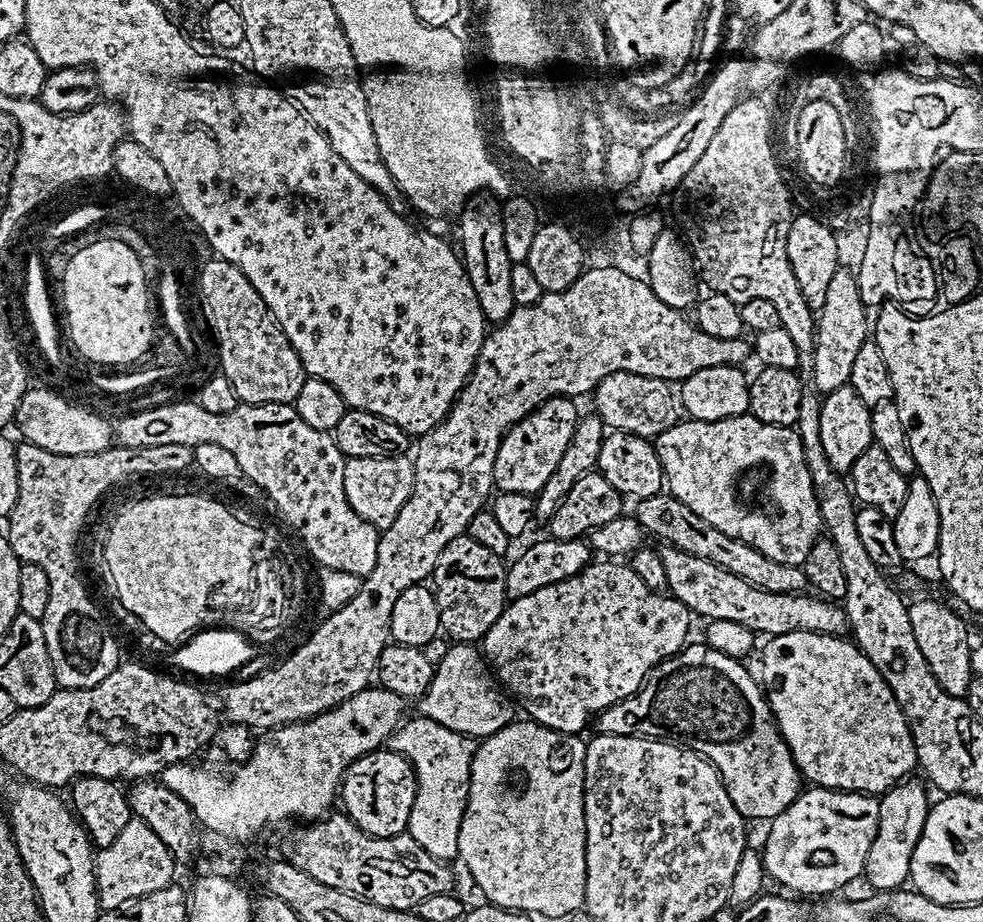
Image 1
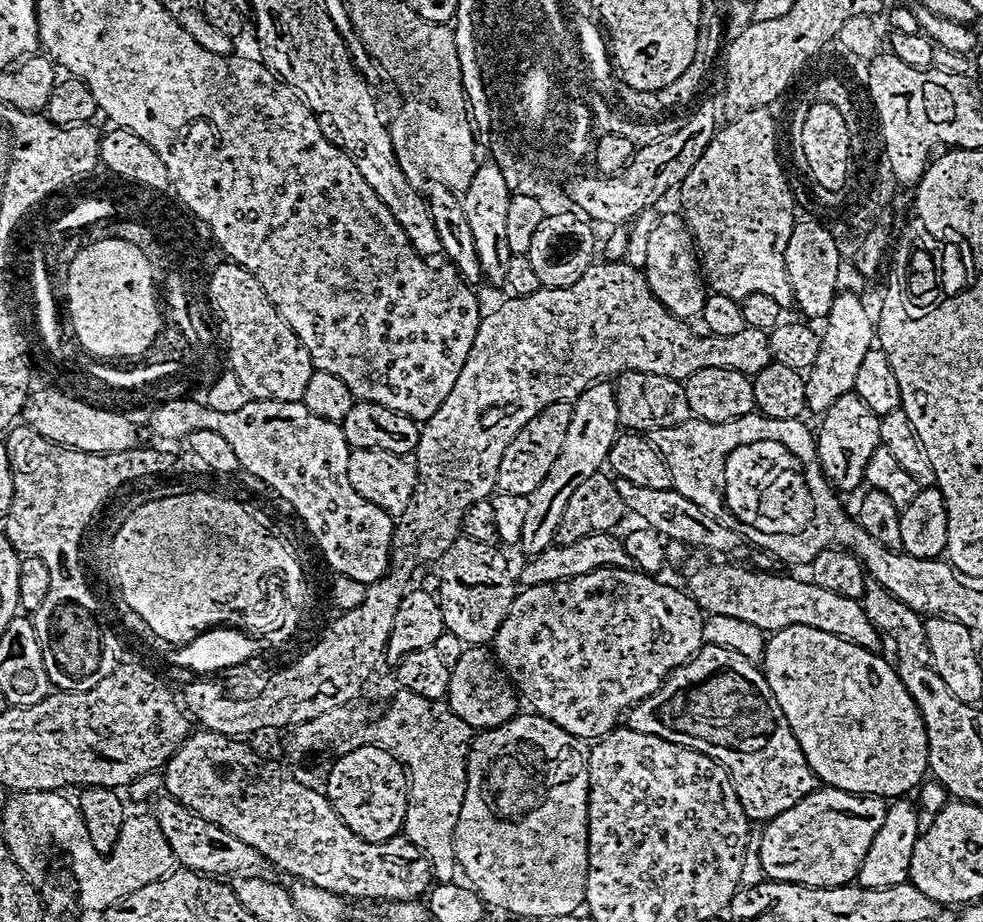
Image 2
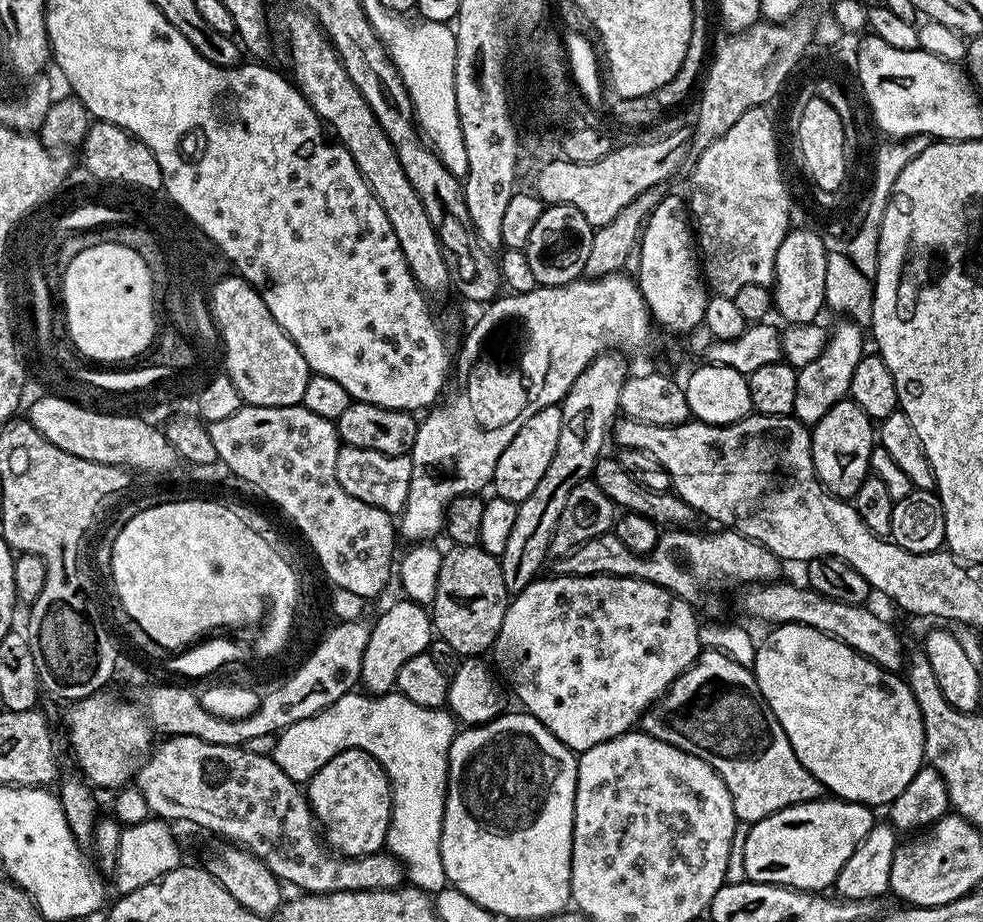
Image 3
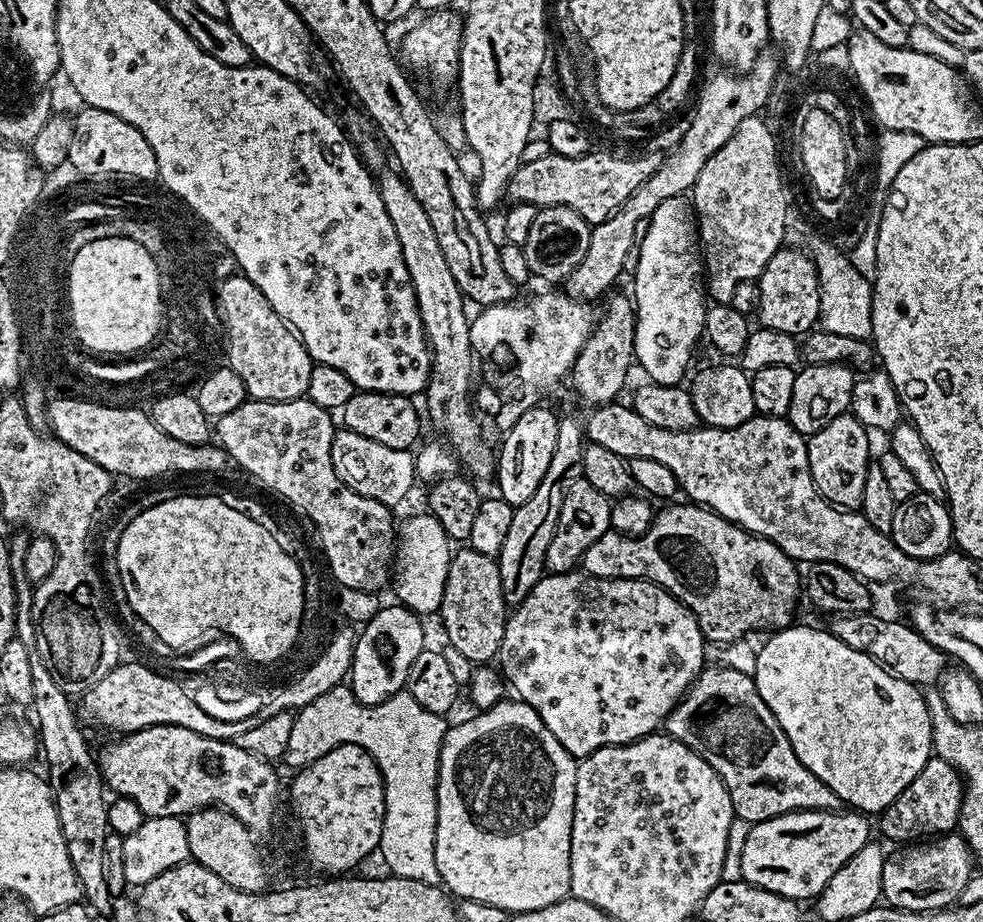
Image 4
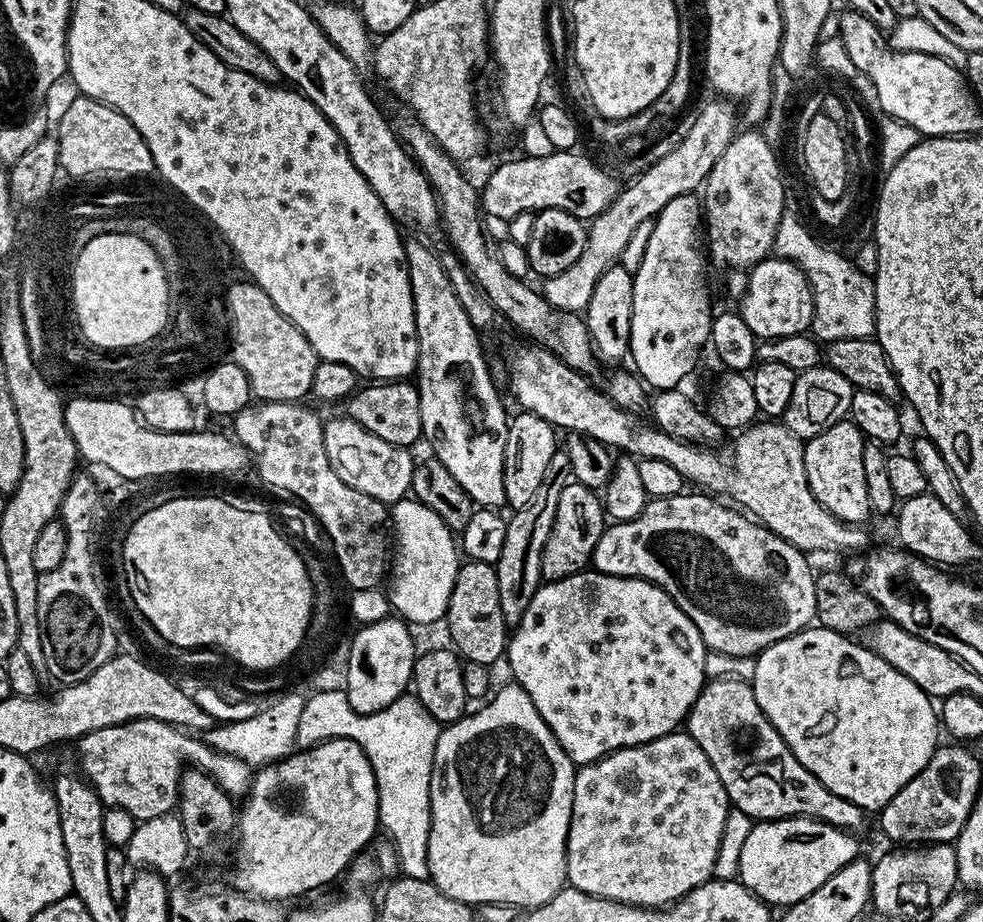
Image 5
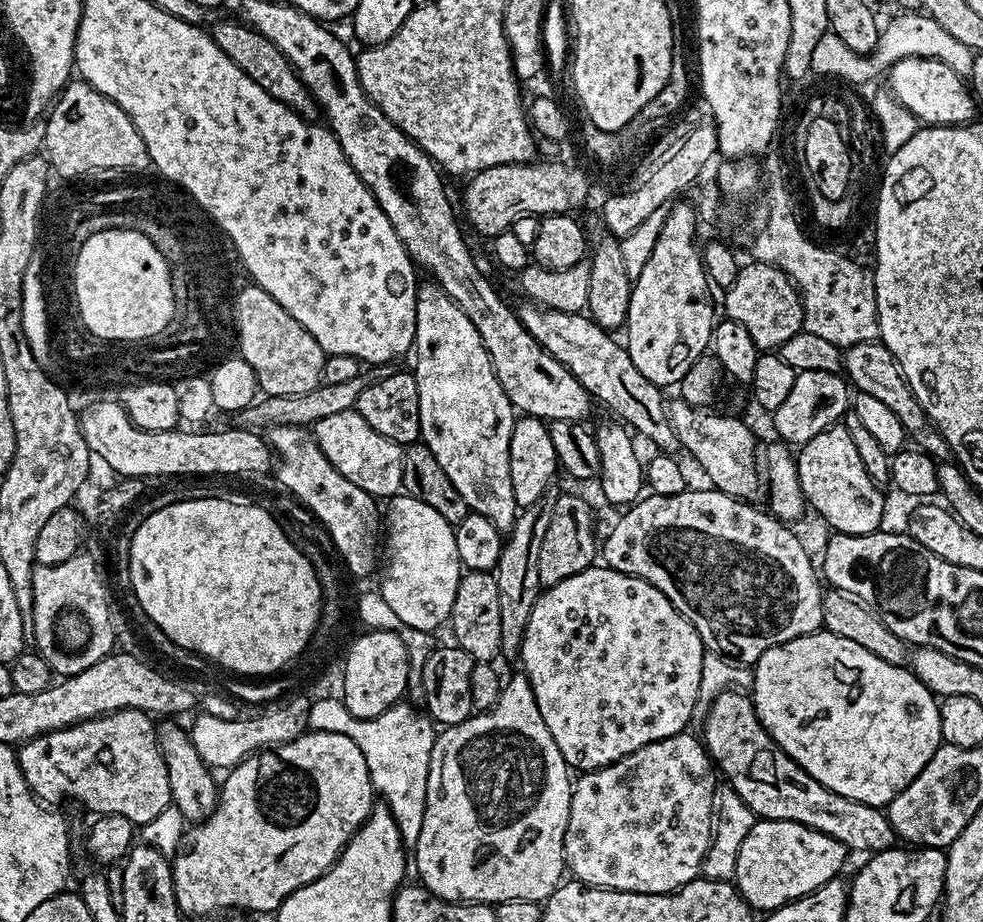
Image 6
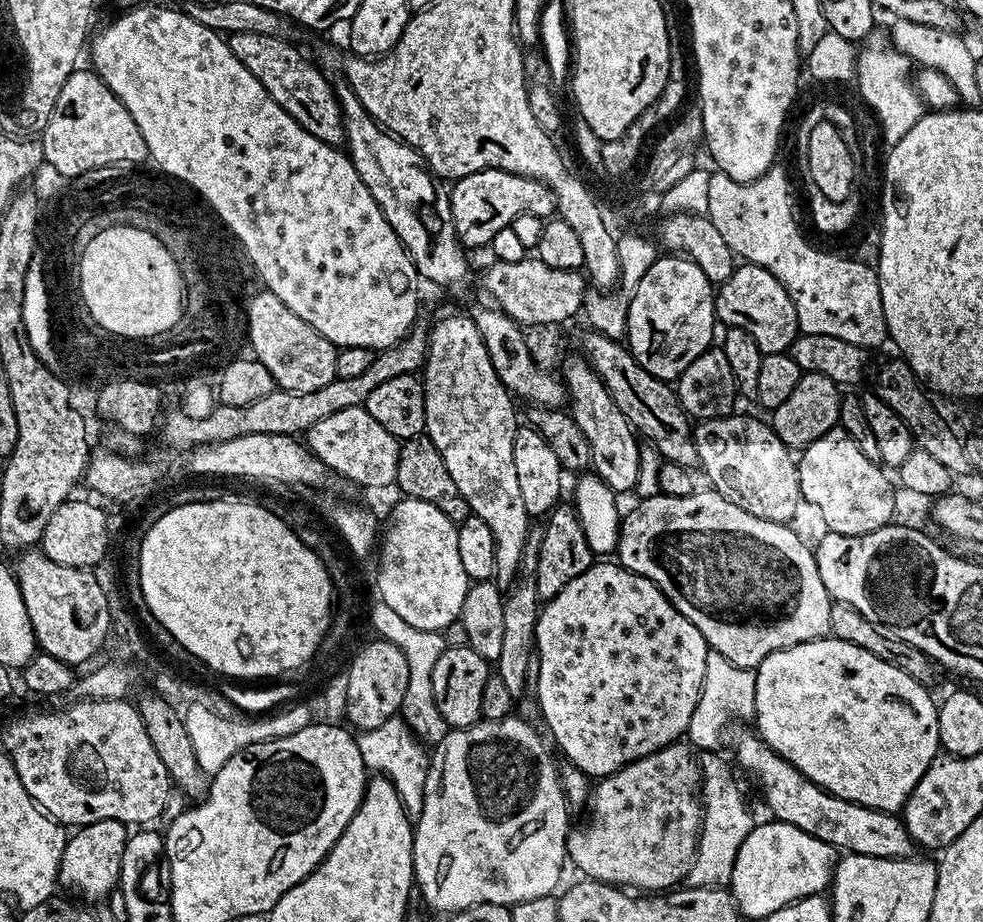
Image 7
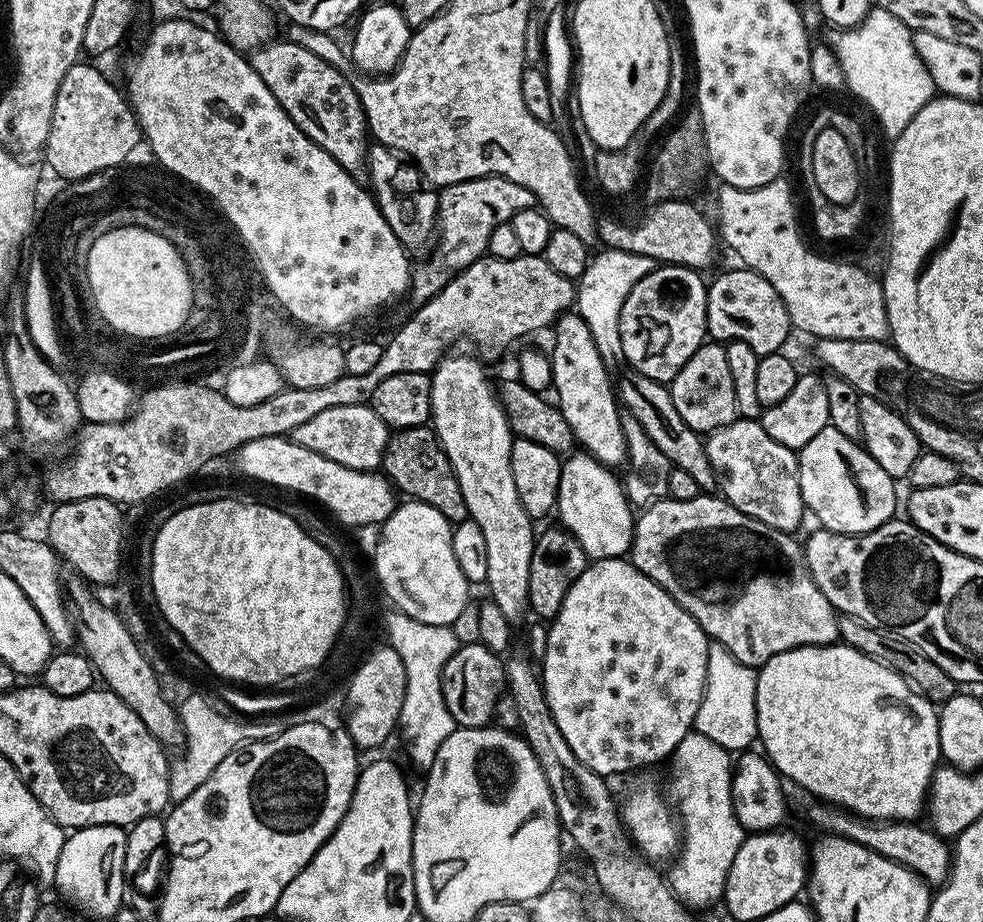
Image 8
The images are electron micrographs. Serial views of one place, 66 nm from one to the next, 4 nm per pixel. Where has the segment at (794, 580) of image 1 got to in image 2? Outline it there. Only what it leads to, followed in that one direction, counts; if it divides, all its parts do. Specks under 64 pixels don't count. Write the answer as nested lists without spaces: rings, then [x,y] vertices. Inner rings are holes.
[[[616,480],[615,486],[625,509],[631,515],[633,512],[643,527],[652,528],[665,541],[683,544],[689,549],[701,548],[704,552],[732,552],[742,544],[742,538],[738,533],[722,526],[722,522],[718,522],[713,516],[694,506],[690,498],[678,494],[673,487],[650,490],[650,486],[634,486],[634,482],[625,480]]]

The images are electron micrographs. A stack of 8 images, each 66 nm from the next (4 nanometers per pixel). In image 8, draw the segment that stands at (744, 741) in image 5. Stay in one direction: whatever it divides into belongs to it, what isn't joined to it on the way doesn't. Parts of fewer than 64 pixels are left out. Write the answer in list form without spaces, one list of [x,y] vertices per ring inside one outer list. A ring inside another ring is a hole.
[[[812,802],[808,808],[808,820],[817,828],[817,833],[826,836],[841,836],[850,842],[858,842],[866,846],[874,854],[882,854],[882,858],[890,858],[903,868],[915,872],[925,884],[939,886],[952,871],[952,848],[947,839],[941,838],[931,827],[920,822],[907,820],[865,820],[843,808],[827,802]]]

